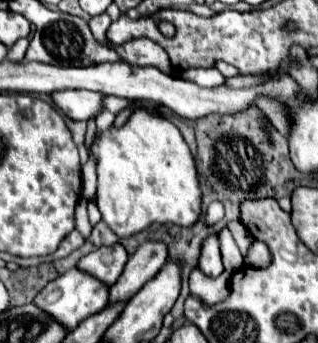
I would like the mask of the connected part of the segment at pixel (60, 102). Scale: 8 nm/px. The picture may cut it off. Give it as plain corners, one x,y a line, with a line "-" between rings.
57,91
51,93
53,103
57,109
61,109
67,117
77,119
77,121
87,121
89,117
101,113
101,93
95,91

